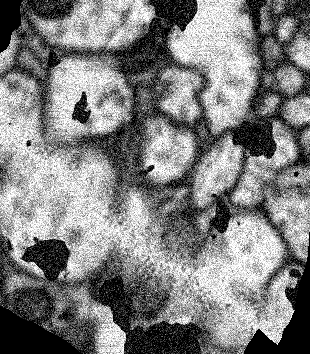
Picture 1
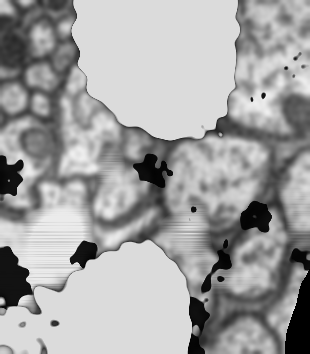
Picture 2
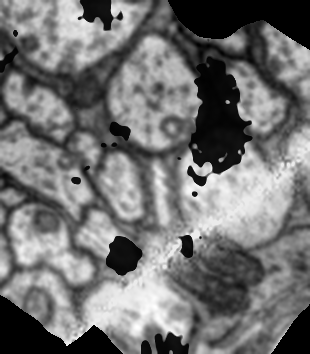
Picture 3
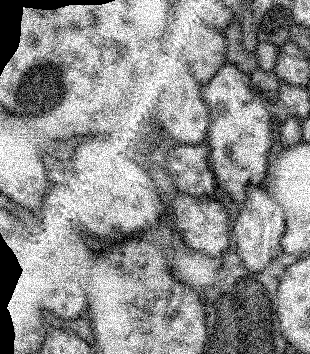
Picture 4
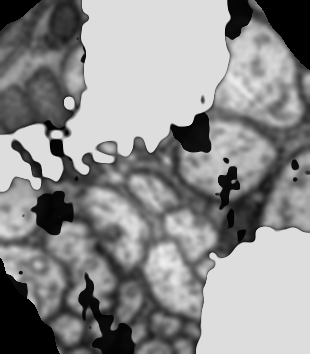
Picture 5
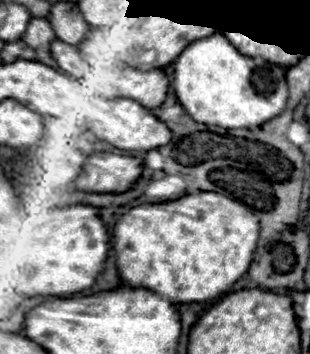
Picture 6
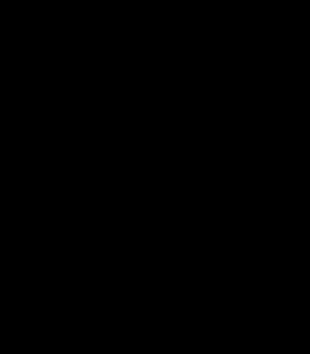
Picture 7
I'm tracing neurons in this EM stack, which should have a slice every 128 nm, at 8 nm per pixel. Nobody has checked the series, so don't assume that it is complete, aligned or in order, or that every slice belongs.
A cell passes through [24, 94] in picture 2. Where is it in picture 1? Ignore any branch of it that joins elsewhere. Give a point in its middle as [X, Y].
[300, 112]

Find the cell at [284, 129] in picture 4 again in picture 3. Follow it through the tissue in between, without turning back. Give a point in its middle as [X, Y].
[11, 195]

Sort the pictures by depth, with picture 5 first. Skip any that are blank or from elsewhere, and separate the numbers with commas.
5, 6, 1, 4, 3, 2

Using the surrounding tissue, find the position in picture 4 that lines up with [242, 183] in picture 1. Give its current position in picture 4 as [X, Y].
[292, 220]

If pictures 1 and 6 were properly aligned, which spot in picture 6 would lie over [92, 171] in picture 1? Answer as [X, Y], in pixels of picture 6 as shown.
[137, 233]

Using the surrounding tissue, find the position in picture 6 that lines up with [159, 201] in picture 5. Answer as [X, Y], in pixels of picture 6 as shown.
[94, 166]

